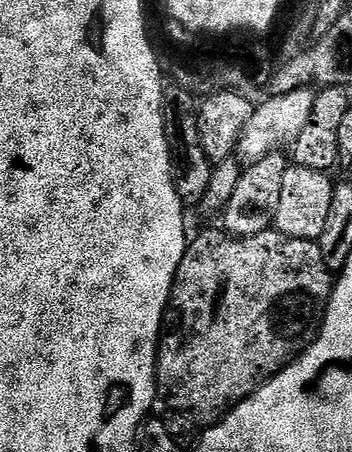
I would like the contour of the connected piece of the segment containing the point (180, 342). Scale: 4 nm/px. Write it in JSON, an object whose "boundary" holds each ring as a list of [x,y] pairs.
{"boundary":[[[223,230],[204,232],[201,236],[193,235],[188,241],[188,249],[184,252],[182,262],[178,266],[178,274],[174,278],[172,293],[168,299],[168,310],[164,313],[164,326],[160,333],[160,350],[156,354],[156,394],[162,404],[164,400],[163,407],[186,414],[200,426],[211,426],[223,420],[236,405],[241,404],[246,397],[253,396],[265,382],[287,368],[316,339],[333,287],[334,274],[326,266],[322,250],[315,240],[290,238],[275,230],[239,238],[230,236]]]}

